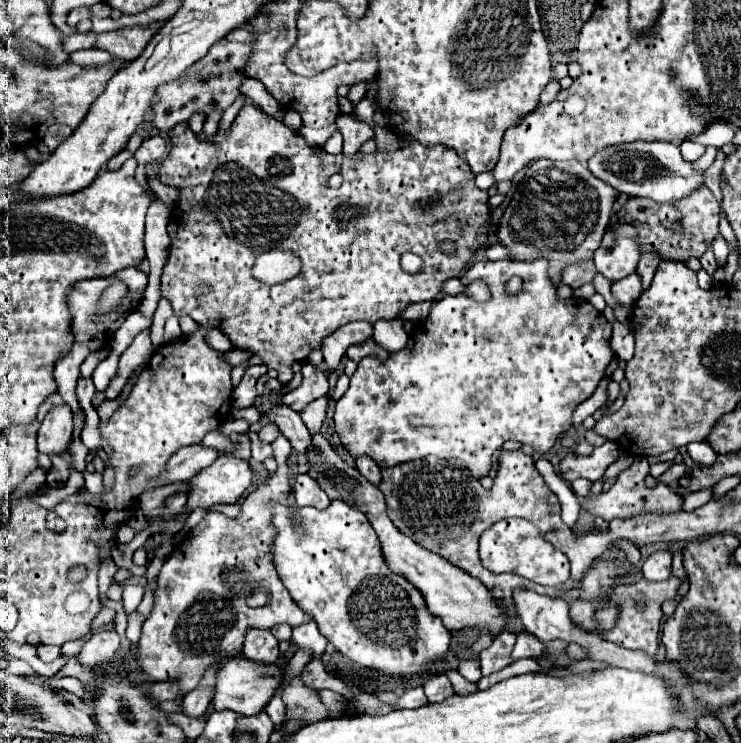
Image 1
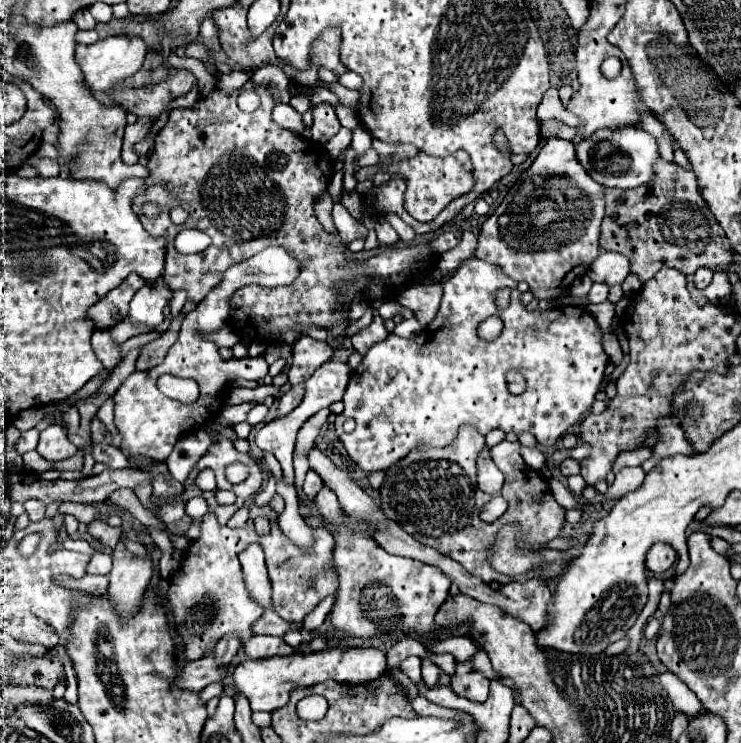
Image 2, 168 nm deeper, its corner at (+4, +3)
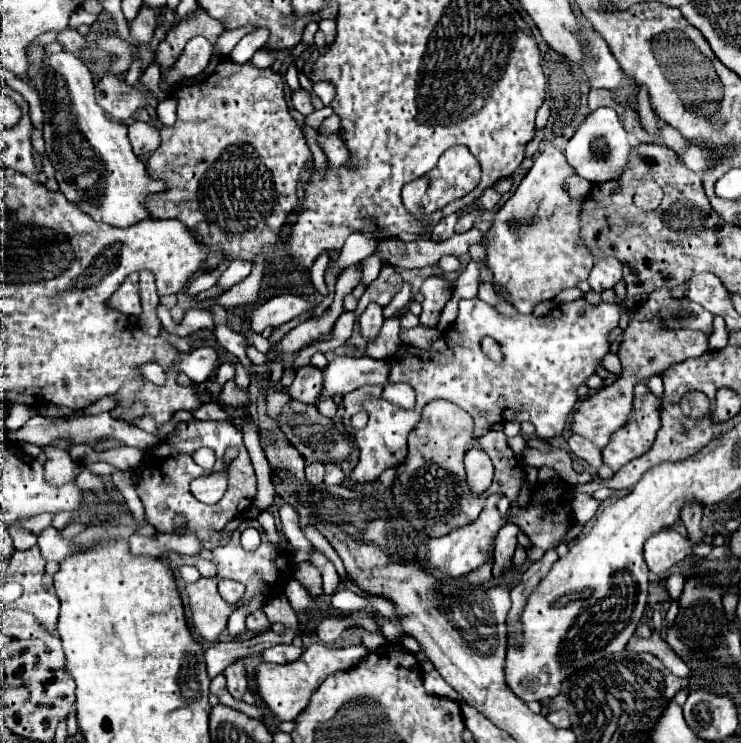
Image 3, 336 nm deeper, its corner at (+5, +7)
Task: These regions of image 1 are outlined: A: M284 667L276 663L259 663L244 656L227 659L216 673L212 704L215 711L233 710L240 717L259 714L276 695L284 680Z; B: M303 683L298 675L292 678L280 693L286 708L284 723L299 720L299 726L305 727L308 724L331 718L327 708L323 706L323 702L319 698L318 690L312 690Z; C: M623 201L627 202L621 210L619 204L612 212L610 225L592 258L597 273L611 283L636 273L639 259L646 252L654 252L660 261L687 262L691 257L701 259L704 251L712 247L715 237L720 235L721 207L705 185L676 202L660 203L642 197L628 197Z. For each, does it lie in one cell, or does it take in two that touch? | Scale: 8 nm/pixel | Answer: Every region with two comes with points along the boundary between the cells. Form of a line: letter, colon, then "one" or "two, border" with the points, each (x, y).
A: one
B: one
C: two, border (617, 210), (620, 219), (628, 222), (637, 231), (638, 251), (641, 254)

